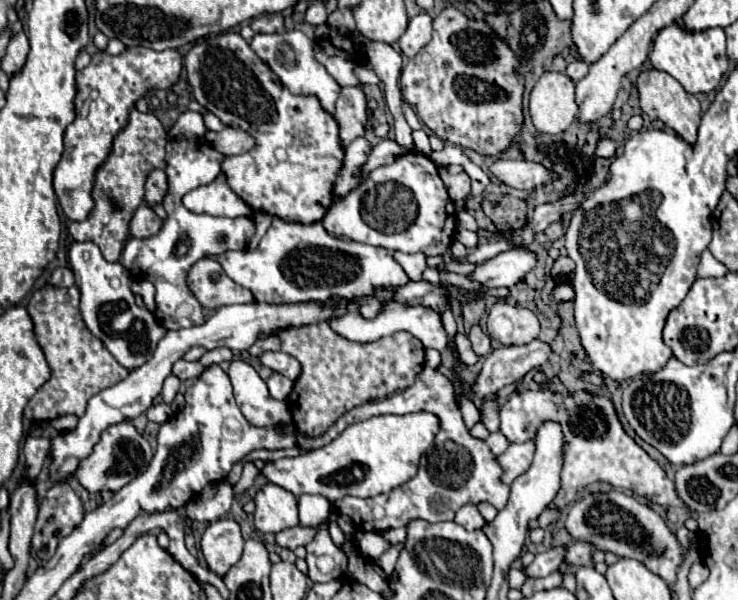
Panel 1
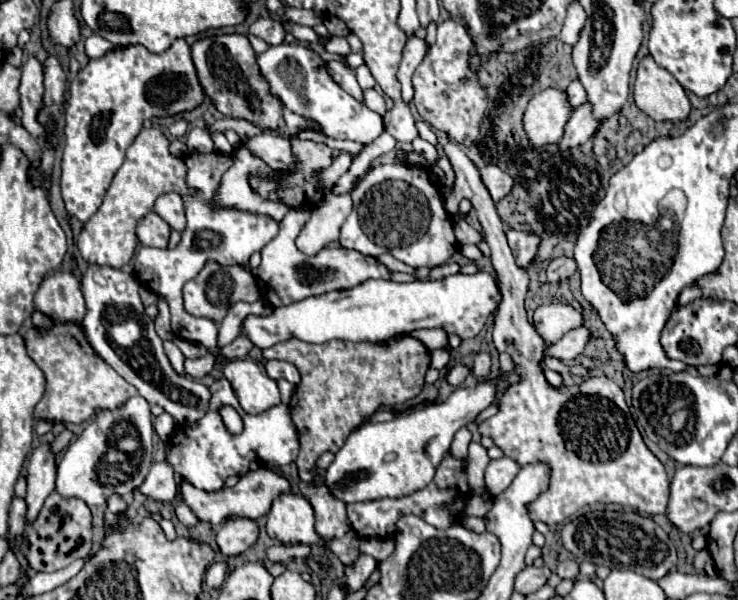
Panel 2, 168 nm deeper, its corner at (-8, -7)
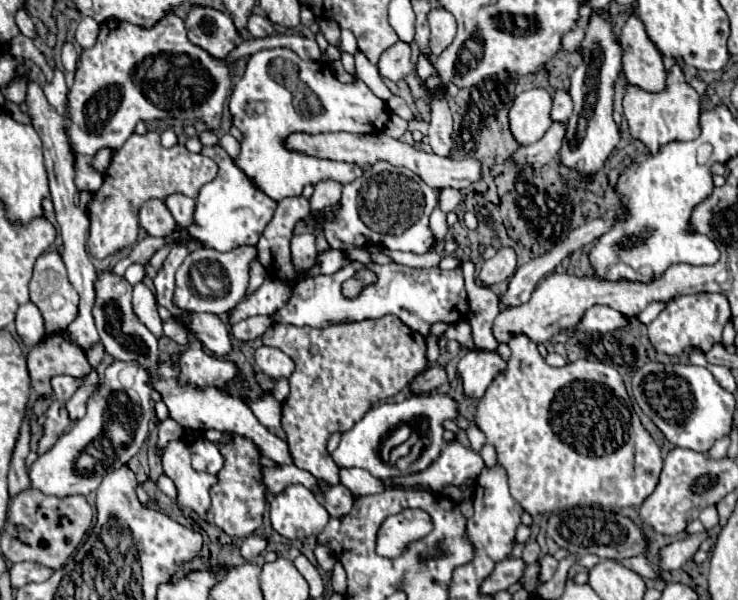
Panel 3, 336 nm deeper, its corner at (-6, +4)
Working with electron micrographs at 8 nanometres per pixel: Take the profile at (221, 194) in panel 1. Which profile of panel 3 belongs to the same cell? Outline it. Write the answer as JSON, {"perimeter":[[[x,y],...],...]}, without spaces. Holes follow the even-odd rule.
{"perimeter":[[[287,47],[263,49],[251,55],[245,75],[233,89],[229,109],[233,125],[243,133],[241,153],[233,161],[273,201],[299,197],[307,183],[315,185],[325,179],[335,179],[345,185],[363,173],[357,165],[287,151],[283,139],[289,133],[375,133],[389,121],[387,103],[375,97],[363,81],[345,85],[331,73],[325,61],[303,61]]]}

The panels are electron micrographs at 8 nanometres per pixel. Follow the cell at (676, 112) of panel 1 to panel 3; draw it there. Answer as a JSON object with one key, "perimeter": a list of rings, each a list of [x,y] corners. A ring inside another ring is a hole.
{"perimeter":[[[631,15],[619,35],[625,47],[623,75],[629,85],[635,85],[649,93],[661,93],[667,87],[667,69],[657,47],[649,41],[639,17]]]}

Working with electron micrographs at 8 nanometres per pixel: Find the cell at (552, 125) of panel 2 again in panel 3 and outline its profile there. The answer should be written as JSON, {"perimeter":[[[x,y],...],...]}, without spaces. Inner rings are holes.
{"perimeter":[[[533,87],[515,97],[509,111],[511,133],[519,145],[539,141],[551,127],[551,93],[543,87]]]}

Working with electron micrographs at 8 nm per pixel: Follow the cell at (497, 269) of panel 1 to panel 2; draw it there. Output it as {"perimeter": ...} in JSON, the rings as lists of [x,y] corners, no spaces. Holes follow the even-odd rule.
{"perimeter":[[[477,272],[471,276],[455,274],[455,276],[441,278],[441,280],[415,280],[415,282],[405,282],[405,284],[397,284],[391,280],[365,280],[363,284],[357,284],[355,288],[325,292],[323,296],[311,296],[311,298],[299,300],[289,306],[279,306],[269,316],[249,316],[243,322],[243,332],[261,350],[271,348],[273,344],[285,342],[289,338],[297,338],[297,340],[313,342],[313,344],[329,342],[335,338],[349,340],[349,342],[363,342],[363,340],[381,342],[397,334],[411,334],[413,330],[421,330],[421,328],[443,328],[447,334],[457,334],[461,340],[465,340],[465,338],[475,338],[481,332],[487,318],[499,306],[499,298],[501,298],[499,284],[495,276],[487,272]]]}

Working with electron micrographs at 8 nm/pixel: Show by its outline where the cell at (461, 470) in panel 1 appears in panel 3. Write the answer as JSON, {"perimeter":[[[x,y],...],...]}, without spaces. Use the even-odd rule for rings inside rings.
{"perimeter":[[[403,509],[383,521],[377,541],[377,553],[383,557],[397,557],[409,541],[421,539],[433,529],[431,517],[423,509]]]}

